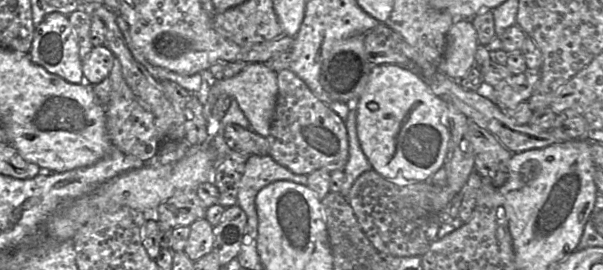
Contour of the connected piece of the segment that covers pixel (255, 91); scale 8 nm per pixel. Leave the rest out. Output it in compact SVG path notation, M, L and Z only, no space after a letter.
M249 63L238 75L227 79L217 79L211 87L207 101L204 104L207 121L208 116L212 115L212 106L221 95L228 95L236 100L249 121L250 128L258 135L267 138L270 133L278 96L277 72L264 63Z

